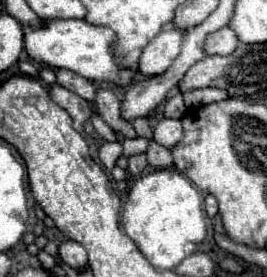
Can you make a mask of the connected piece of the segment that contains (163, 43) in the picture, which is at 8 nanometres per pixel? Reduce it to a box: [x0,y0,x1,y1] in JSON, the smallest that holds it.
[139,29,183,77]

